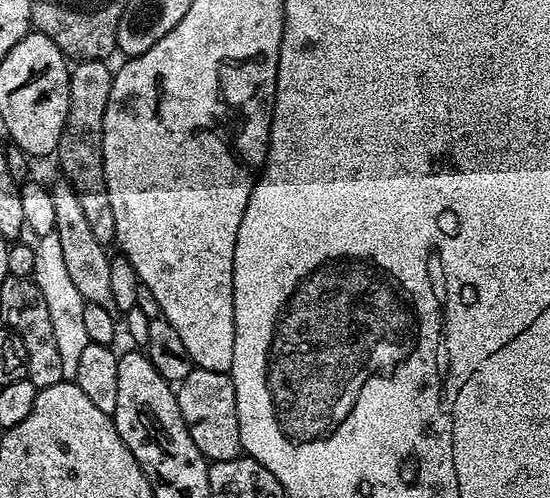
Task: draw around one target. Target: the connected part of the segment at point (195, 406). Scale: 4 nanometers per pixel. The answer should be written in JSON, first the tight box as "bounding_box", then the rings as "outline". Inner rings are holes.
{"bounding_box":[175,368,241,463],"outline":[[[194,368],[190,376],[186,376],[186,380],[178,383],[175,391],[178,412],[182,412],[186,432],[190,432],[190,440],[198,444],[198,452],[202,452],[202,456],[208,459],[209,463],[241,457],[238,404],[231,373]]]}

